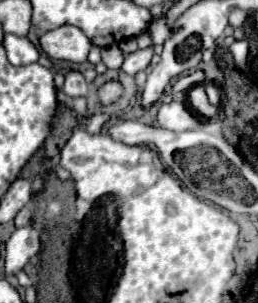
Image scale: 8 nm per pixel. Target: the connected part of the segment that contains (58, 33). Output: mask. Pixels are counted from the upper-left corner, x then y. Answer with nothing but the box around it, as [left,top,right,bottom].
[39,25,91,63]

